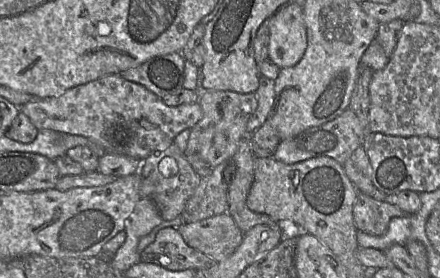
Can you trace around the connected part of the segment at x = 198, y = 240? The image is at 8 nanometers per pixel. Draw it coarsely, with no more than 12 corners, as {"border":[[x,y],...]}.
{"border":[[227,212],[178,227],[184,241],[217,262],[243,232]]}

